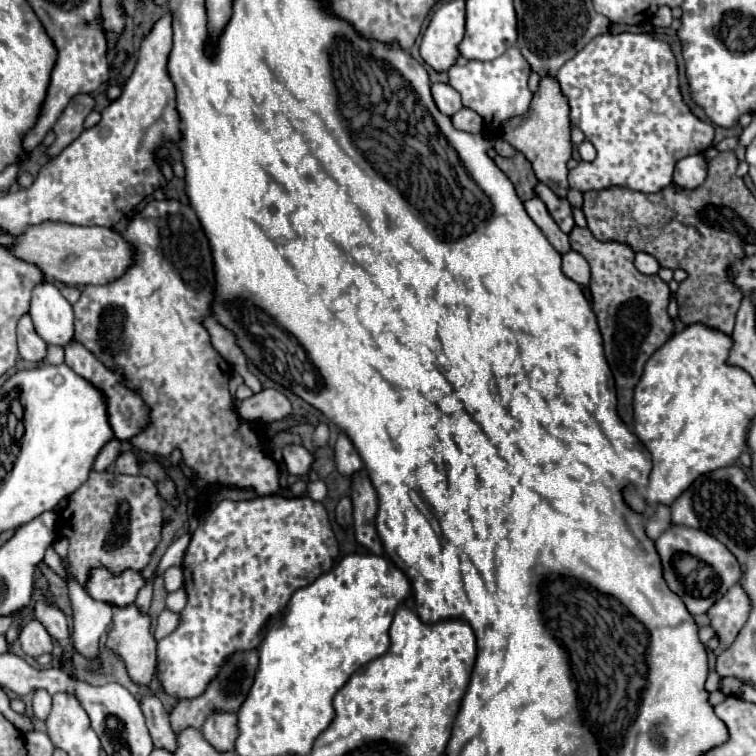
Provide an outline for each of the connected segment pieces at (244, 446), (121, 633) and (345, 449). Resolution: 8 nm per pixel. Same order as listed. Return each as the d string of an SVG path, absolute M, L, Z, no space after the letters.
M163 199L163 201L149 201L141 211L137 211L131 221L123 227L113 227L117 233L123 235L123 239L133 247L133 263L129 265L129 269L105 283L105 285L87 285L83 291L81 291L81 299L73 305L73 311L75 311L75 341L83 343L89 351L93 351L107 367L115 367L119 373L123 373L127 377L127 385L131 389L135 389L145 401L147 405L151 407L151 421L147 425L147 429L143 429L143 433L135 435L131 439L133 447L135 449L141 449L141 451L147 451L147 453L153 453L153 455L169 455L175 447L181 449L183 453L183 461L187 465L191 465L193 471L199 473L199 479L195 485L203 487L203 485L213 485L213 483L223 483L223 485L233 485L233 487L251 487L257 491L257 495L273 495L279 491L279 471L277 471L277 465L271 457L265 455L265 449L267 449L267 443L265 439L261 441L259 435L257 435L257 429L249 429L251 433L255 435L247 435L243 433L241 429L241 417L235 409L231 409L231 397L229 397L229 380L232 375L232 368L211 345L209 341L209 333L205 331L203 327L203 317L209 315L209 309L211 309L211 297L213 297L213 285L215 285L215 275L213 275L213 259L211 259L211 249L209 249L209 243L207 243L207 237L203 235L203 229L201 229L201 223L195 215L195 211L189 207L189 205L183 205L179 203L177 199Z
M135 603L125 605L125 607L113 605L113 627L109 631L107 647L111 647L111 651L115 651L123 657L127 671L129 671L129 677L137 685L149 685L149 681L155 673L155 667L157 667L155 645L157 645L157 641L151 635L151 617L147 613L143 613Z
M343 433L339 435L337 445L335 445L335 465L337 465L337 471L347 477L351 477L353 473L363 469L363 461L361 461L359 453L355 451L351 441Z

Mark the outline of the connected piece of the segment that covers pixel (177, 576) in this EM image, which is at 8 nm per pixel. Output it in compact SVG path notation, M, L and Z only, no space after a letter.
M169 567L169 569L165 571L163 579L165 579L165 589L167 589L169 593L181 589L181 585L183 585L183 573L181 573L181 567Z

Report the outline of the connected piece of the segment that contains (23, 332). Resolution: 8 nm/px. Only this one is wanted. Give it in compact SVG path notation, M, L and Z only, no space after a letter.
M23 315L17 323L17 341L19 341L19 355L25 361L43 361L47 353L47 343L37 335L33 329L31 317Z

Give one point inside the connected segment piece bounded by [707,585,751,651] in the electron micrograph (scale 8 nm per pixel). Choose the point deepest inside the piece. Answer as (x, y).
(728, 615)

